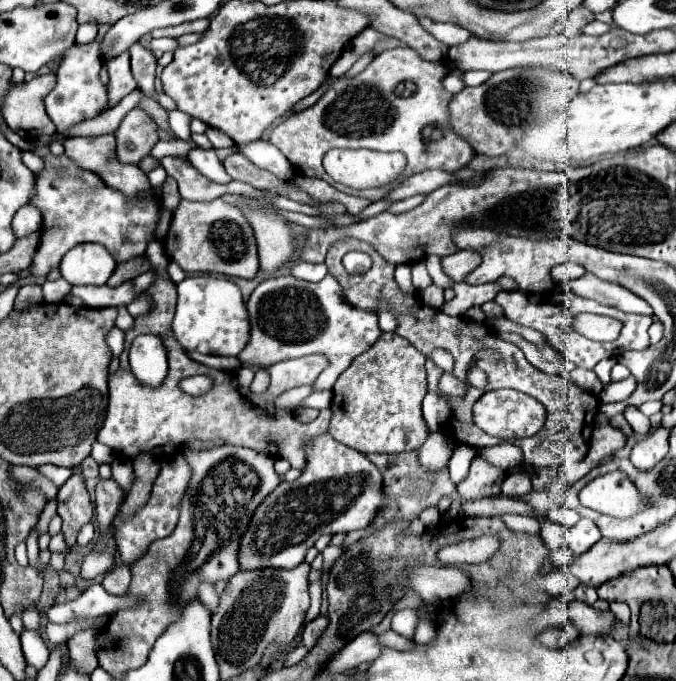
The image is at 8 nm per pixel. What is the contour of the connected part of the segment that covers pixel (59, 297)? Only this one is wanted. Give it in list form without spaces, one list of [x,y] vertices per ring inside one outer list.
[[[60,278],[60,280],[54,280],[54,282],[46,280],[46,284],[42,286],[42,290],[44,290],[44,300],[48,304],[58,304],[58,302],[64,300],[64,296],[70,294],[72,286],[68,282],[64,282],[64,278]]]

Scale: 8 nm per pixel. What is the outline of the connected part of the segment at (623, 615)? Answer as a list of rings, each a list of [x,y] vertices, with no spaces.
[[[613,602],[610,604],[610,610],[618,617],[624,624],[628,624],[631,616],[629,607],[621,602]]]

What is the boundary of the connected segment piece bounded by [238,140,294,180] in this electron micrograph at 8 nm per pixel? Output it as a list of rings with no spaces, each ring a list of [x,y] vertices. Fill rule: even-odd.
[[[256,140],[256,142],[250,142],[246,146],[238,146],[238,150],[248,158],[252,160],[258,168],[264,168],[264,170],[270,170],[274,176],[278,176],[280,180],[288,180],[292,178],[294,174],[294,168],[292,164],[286,160],[286,156],[272,144],[268,142],[262,142],[262,140]]]

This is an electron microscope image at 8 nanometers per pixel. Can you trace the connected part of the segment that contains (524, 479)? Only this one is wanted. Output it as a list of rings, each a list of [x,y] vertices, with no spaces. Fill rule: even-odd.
[[[516,472],[516,474],[510,474],[506,480],[504,480],[504,490],[502,494],[504,496],[524,496],[532,490],[532,482],[530,482],[530,476],[526,476],[524,472]]]

